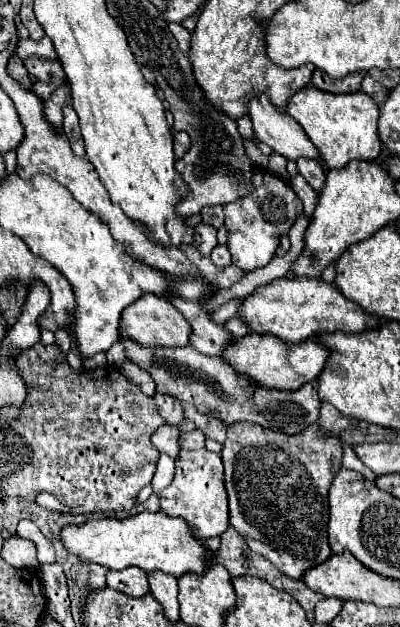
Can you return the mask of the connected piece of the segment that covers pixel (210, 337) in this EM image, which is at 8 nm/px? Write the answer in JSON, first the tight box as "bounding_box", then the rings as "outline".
{"bounding_box":[173,299,233,357],"outline":[[[179,299],[179,303],[173,305],[183,313],[183,317],[191,325],[189,345],[203,355],[219,357],[219,351],[223,351],[223,347],[233,341],[233,335],[227,333],[223,325],[213,323],[209,315],[201,311],[201,303],[203,299],[199,303],[183,303],[183,299]]]}

